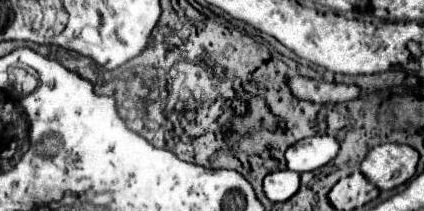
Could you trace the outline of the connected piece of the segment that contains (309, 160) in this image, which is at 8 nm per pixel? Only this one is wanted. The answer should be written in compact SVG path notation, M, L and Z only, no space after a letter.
M316 135L298 141L286 151L286 167L296 173L316 171L324 167L328 161L332 161L338 153L340 145L330 135Z

